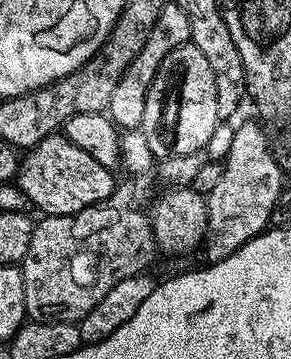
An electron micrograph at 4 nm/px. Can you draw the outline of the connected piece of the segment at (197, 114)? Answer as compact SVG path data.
M190 42L177 46L161 62L153 86L149 86L149 98L145 98L145 118L141 129L149 150L156 161L174 156L203 152L213 130L221 123L217 110L217 86L213 82L213 70L205 54Z

